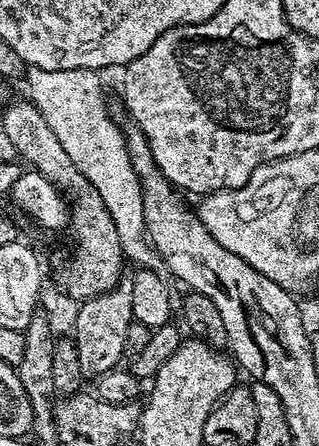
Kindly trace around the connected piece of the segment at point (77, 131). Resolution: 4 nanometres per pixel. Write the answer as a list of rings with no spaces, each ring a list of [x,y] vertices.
[[[35,70],[27,75],[28,97],[51,124],[63,152],[71,156],[71,164],[99,192],[122,243],[133,246],[146,237],[145,209],[141,199],[141,182],[125,147],[122,127],[105,114],[105,94],[101,91],[102,75],[95,70]]]

